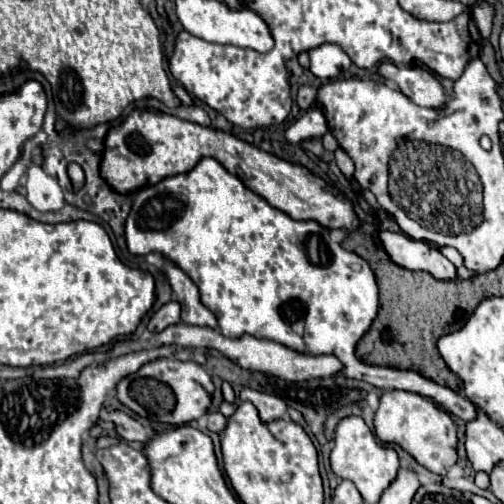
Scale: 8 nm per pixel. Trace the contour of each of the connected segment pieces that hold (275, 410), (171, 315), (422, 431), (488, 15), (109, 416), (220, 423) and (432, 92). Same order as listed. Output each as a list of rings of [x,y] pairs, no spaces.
[[[243,387],[239,397],[241,397],[241,401],[251,401],[257,407],[257,411],[259,411],[259,415],[261,415],[261,419],[265,423],[281,419],[287,413],[285,401],[275,397],[275,395],[269,395],[269,393],[263,393],[263,391],[255,391],[251,387]]]
[[[169,301],[169,303],[163,305],[157,313],[153,313],[153,317],[151,317],[149,323],[147,323],[147,329],[149,329],[151,333],[161,333],[161,331],[165,331],[167,327],[177,325],[177,323],[181,321],[179,313],[181,313],[181,305],[179,305],[177,301]]]
[[[385,391],[379,399],[373,424],[377,439],[401,445],[433,473],[443,475],[445,467],[457,461],[457,425],[447,411],[441,411],[441,407],[427,397],[409,391]]]
[[[479,1],[472,7],[472,15],[481,36],[488,39],[493,27],[494,7],[486,1]]]
[[[103,407],[101,409],[101,421],[109,421],[109,423],[113,423],[115,425],[115,433],[121,437],[121,439],[125,439],[125,441],[139,441],[139,443],[145,443],[149,437],[151,437],[151,433],[139,423],[139,421],[135,421],[133,417],[129,417],[127,413],[123,413],[123,411],[119,411],[119,409],[107,409],[107,407]]]
[[[219,411],[217,413],[209,413],[209,417],[207,417],[207,427],[211,431],[215,431],[215,433],[221,433],[225,429],[225,423],[227,423],[227,419]]]
[[[381,63],[379,75],[391,79],[401,93],[417,105],[439,109],[447,99],[441,83],[423,67],[397,67],[395,63]]]

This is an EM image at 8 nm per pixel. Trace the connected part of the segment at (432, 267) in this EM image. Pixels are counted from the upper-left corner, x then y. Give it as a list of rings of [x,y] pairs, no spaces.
[[[379,231],[379,239],[391,261],[395,261],[405,269],[427,271],[435,279],[457,277],[455,265],[449,259],[445,259],[431,243],[415,241],[403,233],[393,233],[393,231]]]

